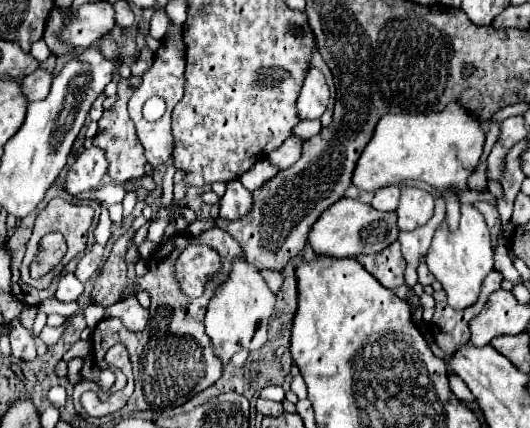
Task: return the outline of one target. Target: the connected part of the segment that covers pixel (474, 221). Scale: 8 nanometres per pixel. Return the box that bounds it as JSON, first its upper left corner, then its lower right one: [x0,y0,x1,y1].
[426,203,494,309]

